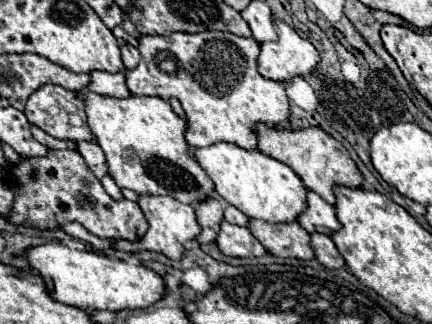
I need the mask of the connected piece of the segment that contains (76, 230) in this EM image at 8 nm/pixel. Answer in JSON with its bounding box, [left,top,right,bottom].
[59,222,113,250]

